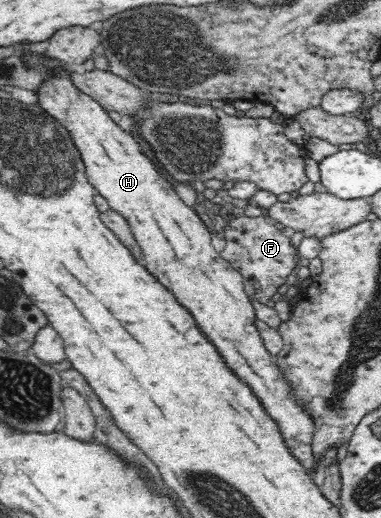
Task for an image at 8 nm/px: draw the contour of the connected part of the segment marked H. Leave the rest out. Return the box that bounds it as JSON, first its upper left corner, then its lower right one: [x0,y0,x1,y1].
[18,43,314,469]

